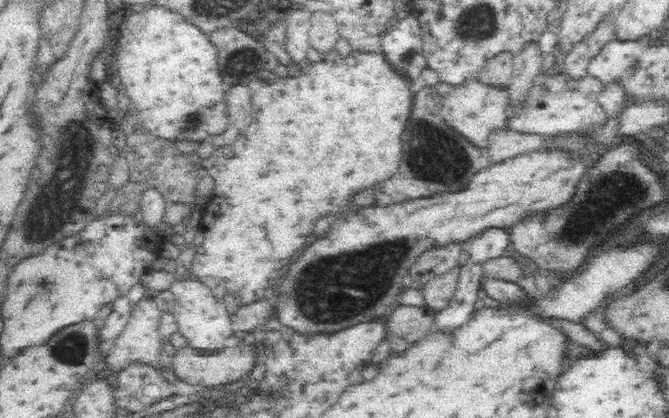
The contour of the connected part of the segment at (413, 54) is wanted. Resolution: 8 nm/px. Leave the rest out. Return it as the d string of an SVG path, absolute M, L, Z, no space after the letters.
M406 7L406 16L396 20L393 27L381 37L381 48L396 67L406 70L416 79L427 70L427 58L424 56L423 35L419 26L419 16L411 7Z

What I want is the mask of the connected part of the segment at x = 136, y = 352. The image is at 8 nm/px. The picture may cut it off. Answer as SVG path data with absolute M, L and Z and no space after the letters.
M146 297L131 314L124 331L104 348L103 360L112 369L125 367L132 361L156 364L163 337L160 319L162 311L153 297Z

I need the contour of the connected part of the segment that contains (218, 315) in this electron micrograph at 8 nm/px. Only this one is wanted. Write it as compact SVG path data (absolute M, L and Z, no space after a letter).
M175 280L168 290L174 295L175 305L172 313L175 316L179 333L188 340L189 346L212 351L223 349L235 342L236 332L233 329L230 312L224 300L214 296L214 292L206 284L202 284L200 280Z

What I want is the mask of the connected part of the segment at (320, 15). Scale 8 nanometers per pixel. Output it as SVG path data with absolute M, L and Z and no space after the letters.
M314 11L311 13L310 44L312 52L321 55L334 49L337 40L342 36L338 31L338 22L331 13Z

